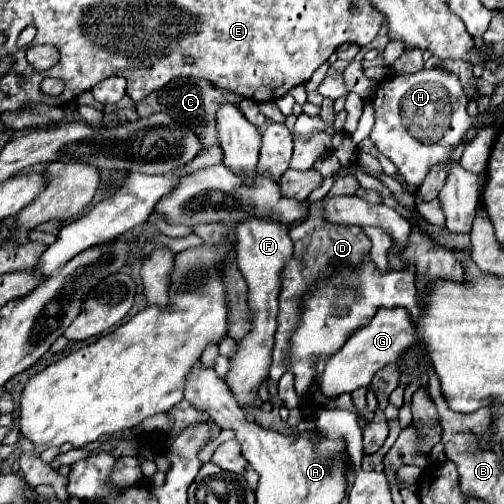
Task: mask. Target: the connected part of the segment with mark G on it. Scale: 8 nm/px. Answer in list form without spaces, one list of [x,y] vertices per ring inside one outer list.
[[[393,307],[393,309],[377,309],[371,323],[365,325],[361,331],[351,335],[347,343],[327,361],[319,391],[327,397],[337,397],[341,393],[351,393],[357,387],[369,387],[373,375],[383,369],[387,363],[399,361],[405,351],[415,347],[415,323],[407,309]]]

